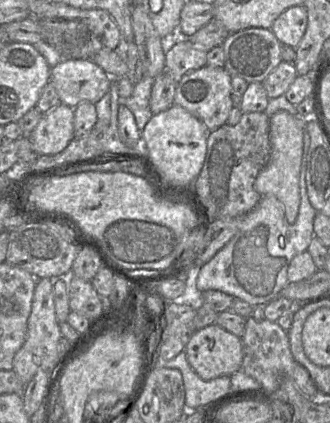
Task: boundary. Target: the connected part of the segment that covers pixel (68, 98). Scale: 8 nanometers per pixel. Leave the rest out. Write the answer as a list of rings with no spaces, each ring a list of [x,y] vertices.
[[[63,59],[51,68],[50,81],[57,91],[60,101],[70,107],[81,102],[97,103],[109,90],[112,78],[91,60]]]

